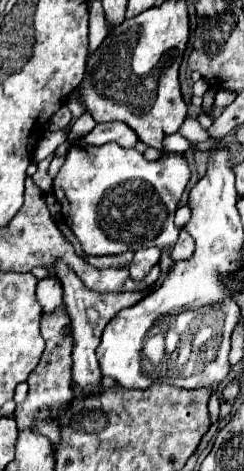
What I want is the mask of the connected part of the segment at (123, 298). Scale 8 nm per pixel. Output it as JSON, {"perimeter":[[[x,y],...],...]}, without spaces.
{"perimeter":[[[61,266],[61,270],[57,272],[65,296],[65,308],[67,314],[71,318],[71,332],[73,332],[73,384],[79,388],[85,388],[85,392],[95,392],[101,390],[101,372],[97,366],[97,358],[95,358],[95,350],[99,346],[103,328],[107,326],[107,322],[123,308],[133,306],[137,300],[147,296],[147,290],[143,292],[121,292],[121,294],[89,294],[89,290],[85,290],[85,286],[81,286],[81,280],[77,278],[77,274],[73,274],[73,270],[65,270],[65,266]]]}

